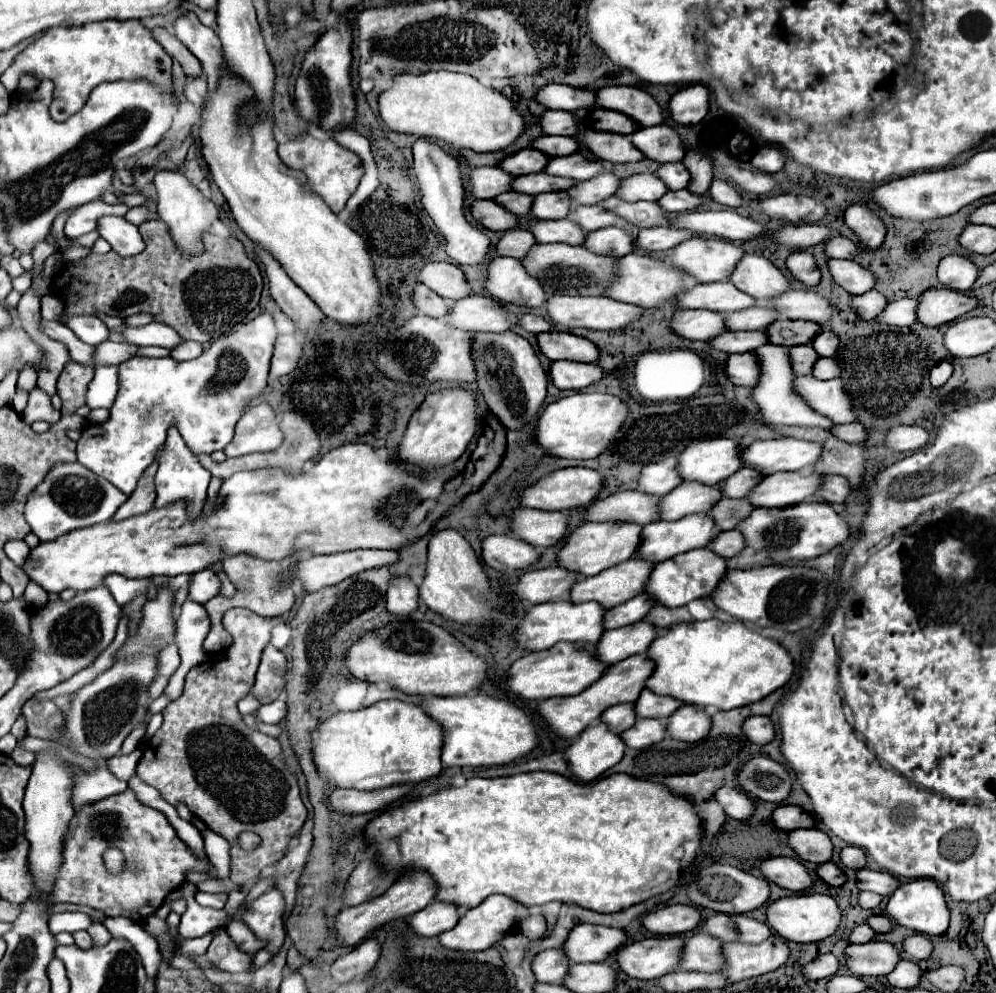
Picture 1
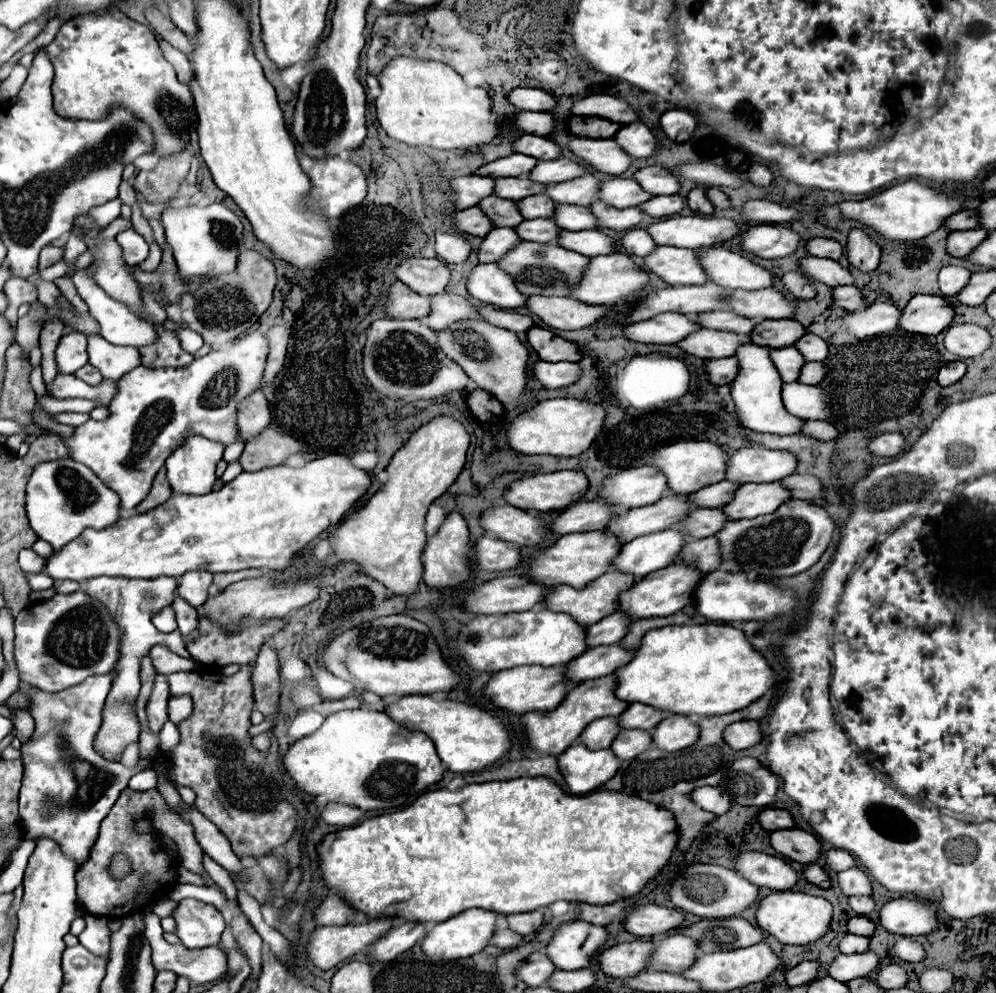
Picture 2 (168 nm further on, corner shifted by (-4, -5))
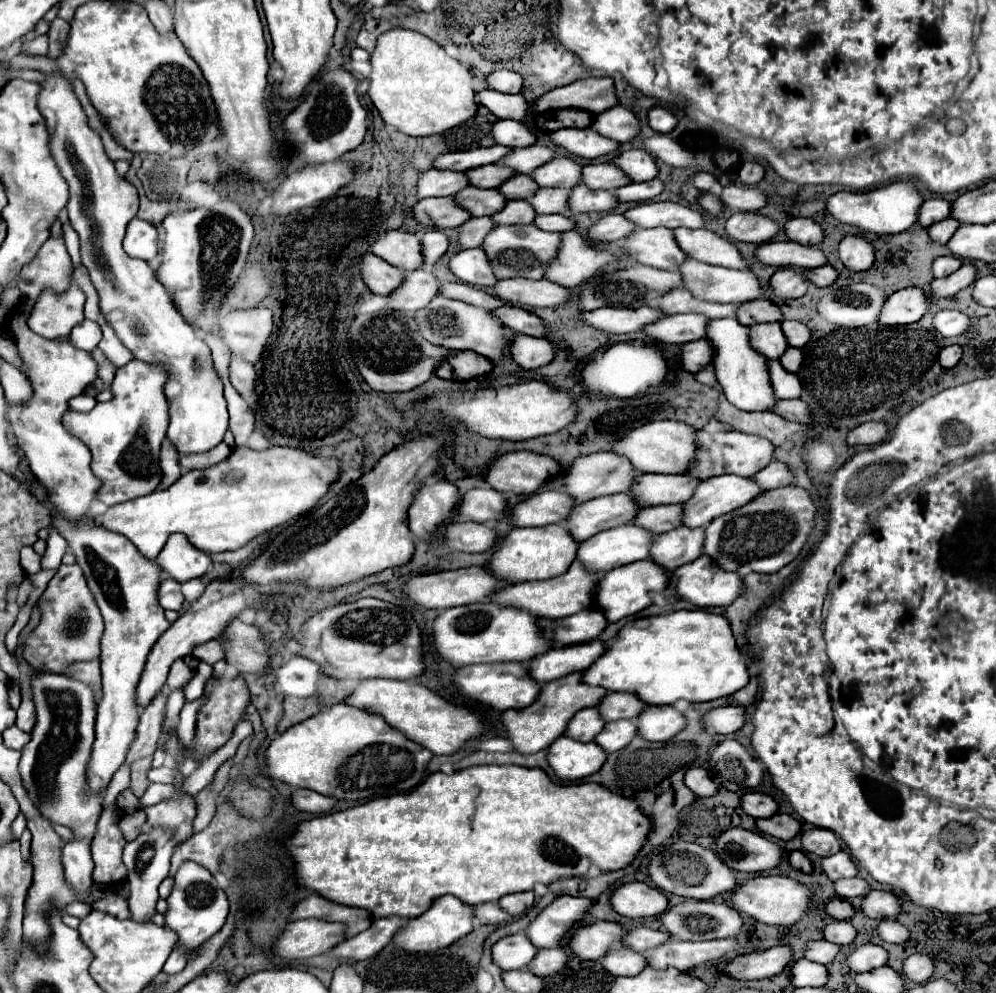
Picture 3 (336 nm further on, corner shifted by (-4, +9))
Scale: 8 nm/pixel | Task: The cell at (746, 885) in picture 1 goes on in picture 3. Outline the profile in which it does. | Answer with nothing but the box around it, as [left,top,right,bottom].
[649,842,737,900]

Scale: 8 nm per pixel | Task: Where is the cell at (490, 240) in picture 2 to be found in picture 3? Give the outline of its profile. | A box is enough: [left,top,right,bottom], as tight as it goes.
[459,216,495,248]

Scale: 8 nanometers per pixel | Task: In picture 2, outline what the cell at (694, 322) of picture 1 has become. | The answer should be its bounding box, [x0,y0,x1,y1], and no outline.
[623,314,699,344]

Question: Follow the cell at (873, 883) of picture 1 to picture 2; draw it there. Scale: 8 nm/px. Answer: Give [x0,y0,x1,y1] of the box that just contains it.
[837,868,871,896]

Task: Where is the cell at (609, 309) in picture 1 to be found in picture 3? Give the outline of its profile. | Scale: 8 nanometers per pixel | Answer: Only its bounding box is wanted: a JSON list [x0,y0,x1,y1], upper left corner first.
[495,278,573,308]

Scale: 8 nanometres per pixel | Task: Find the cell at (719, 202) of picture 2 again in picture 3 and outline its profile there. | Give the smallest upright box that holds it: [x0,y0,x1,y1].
[693,172,717,192]

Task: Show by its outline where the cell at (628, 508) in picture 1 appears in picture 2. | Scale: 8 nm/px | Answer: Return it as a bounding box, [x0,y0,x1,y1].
[551,500,615,536]

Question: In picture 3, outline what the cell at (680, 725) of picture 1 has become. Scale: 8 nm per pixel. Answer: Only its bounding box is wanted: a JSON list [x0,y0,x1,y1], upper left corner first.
[637,706,687,742]

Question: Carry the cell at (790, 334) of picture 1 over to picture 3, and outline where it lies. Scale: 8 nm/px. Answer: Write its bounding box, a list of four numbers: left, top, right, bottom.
[737,298,783,326]

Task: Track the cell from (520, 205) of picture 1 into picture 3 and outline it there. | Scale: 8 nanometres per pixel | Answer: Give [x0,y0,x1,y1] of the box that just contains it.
[455,186,507,216]

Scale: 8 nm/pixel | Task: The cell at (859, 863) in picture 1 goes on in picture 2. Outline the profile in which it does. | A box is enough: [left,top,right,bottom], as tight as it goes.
[825,848,855,872]

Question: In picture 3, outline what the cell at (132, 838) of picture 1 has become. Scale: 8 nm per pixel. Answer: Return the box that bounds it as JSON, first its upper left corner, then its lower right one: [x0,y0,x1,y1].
[91,806,127,886]

